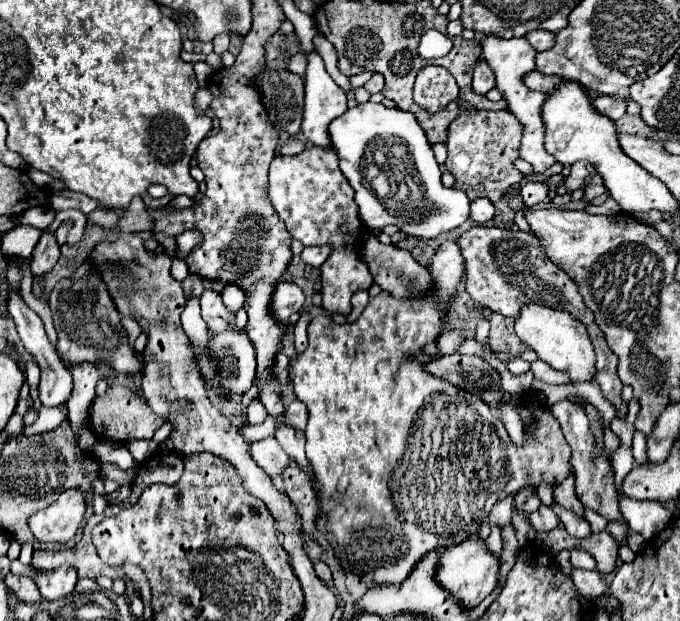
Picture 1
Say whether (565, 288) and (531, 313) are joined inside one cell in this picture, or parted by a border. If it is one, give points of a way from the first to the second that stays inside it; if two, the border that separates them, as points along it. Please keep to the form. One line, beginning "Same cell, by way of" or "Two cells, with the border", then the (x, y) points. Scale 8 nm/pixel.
Two cells, with the border (515, 318), (520, 314), (521, 306), (532, 302), (568, 311), (568, 313), (571, 313), (584, 324)

